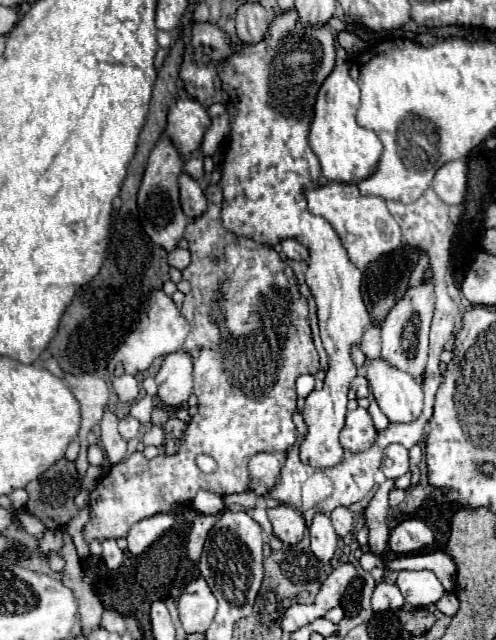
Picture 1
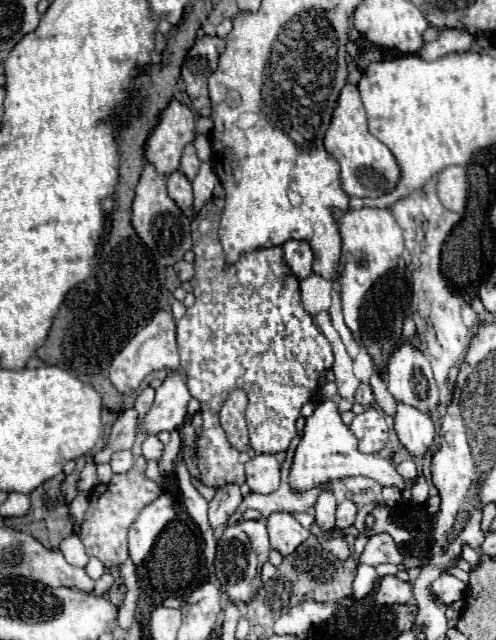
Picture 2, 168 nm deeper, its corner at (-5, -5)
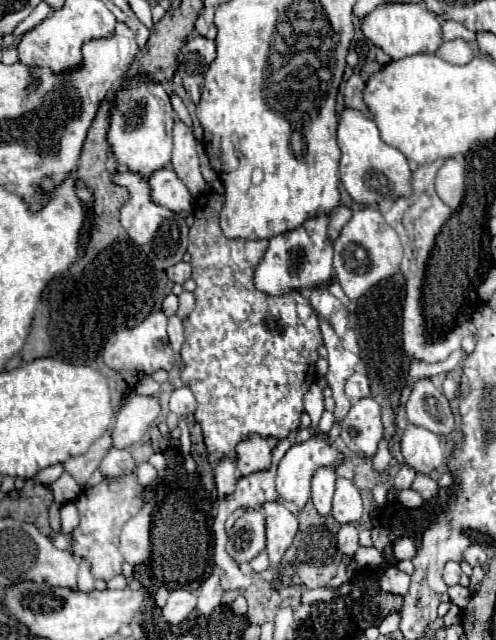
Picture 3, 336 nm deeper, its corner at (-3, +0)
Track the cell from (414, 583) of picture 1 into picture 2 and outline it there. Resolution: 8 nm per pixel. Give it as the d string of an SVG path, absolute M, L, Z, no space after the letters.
M441 575L435 583L433 583L433 595L445 603L445 605L451 605L453 601L461 599L465 595L465 583L459 581L457 577L453 575Z

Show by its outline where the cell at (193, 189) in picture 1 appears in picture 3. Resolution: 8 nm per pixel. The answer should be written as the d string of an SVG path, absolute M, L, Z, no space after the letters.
M173 168L157 170L149 178L149 182L151 182L151 196L161 206L167 206L177 214L187 214L193 210L193 198Z

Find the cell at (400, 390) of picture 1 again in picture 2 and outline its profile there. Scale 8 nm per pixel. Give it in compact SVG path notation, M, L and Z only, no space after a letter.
M405 403L397 405L395 431L403 447L413 457L423 457L435 443L435 427L431 417Z

